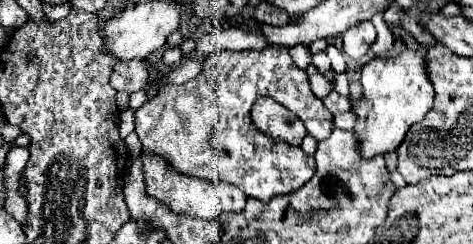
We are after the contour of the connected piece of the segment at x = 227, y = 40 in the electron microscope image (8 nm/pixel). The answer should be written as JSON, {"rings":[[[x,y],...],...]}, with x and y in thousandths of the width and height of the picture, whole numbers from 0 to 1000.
{"rings":[[[488,111],[488,119],[476,119],[476,127],[455,127],[455,135],[433,143],[429,160],[421,160],[416,201],[412,201],[412,168],[387,168],[383,176],[387,225],[400,225],[400,234],[446,225],[446,217],[471,209],[471,201],[505,209],[505,201],[556,201],[556,193],[569,193],[560,152],[522,135],[505,111]]]}

